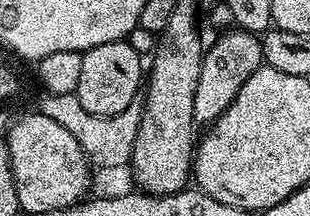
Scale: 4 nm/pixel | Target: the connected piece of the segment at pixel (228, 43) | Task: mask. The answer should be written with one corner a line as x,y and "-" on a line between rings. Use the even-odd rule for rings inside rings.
230,28
216,35
213,43
208,43
205,59
199,72
199,84
195,87
193,105
194,123
212,124
239,96
239,88
263,65
261,39
249,30

